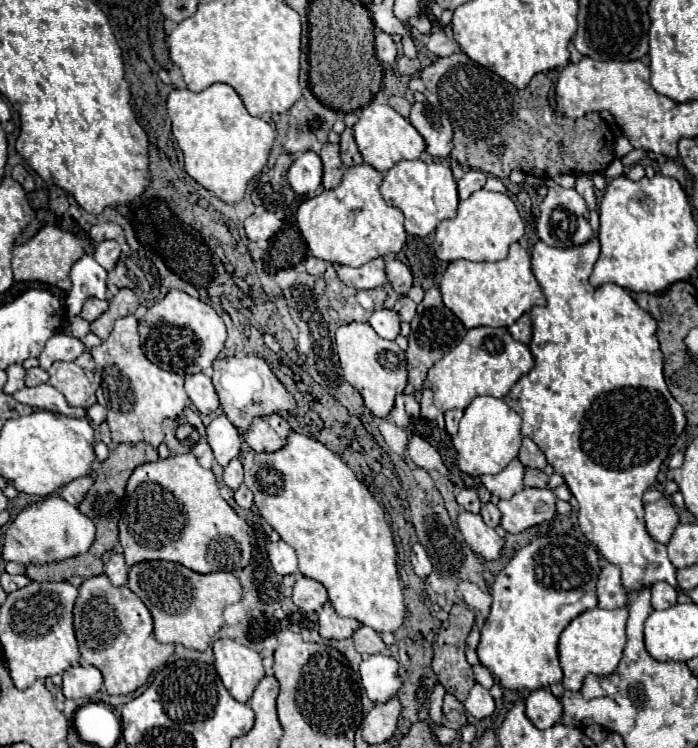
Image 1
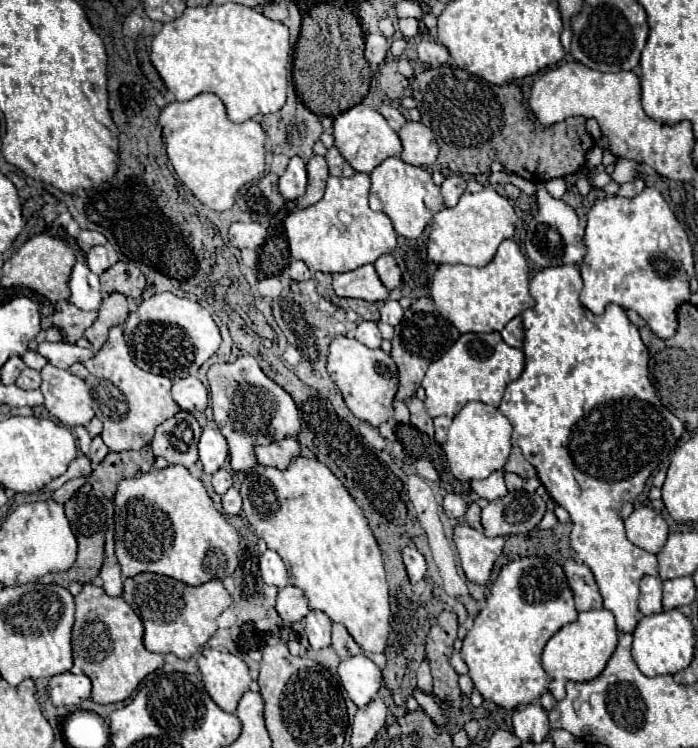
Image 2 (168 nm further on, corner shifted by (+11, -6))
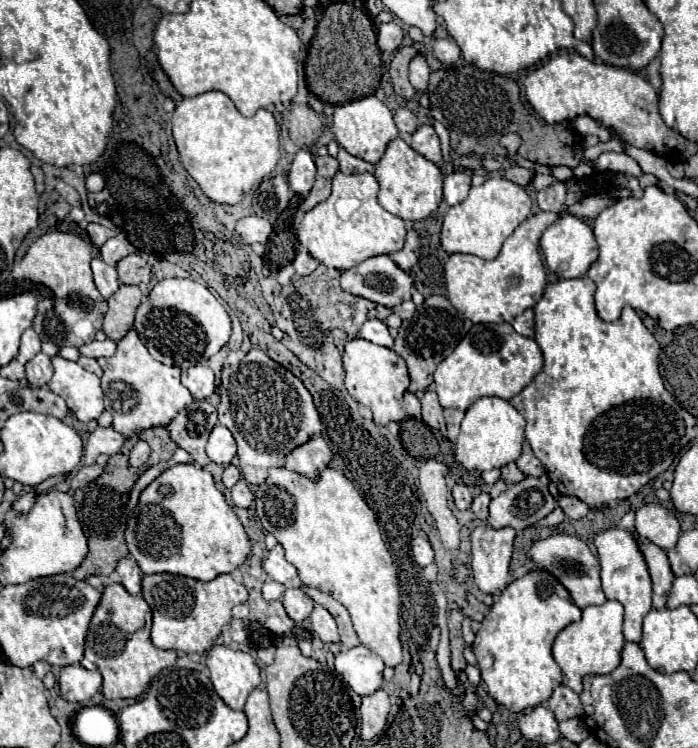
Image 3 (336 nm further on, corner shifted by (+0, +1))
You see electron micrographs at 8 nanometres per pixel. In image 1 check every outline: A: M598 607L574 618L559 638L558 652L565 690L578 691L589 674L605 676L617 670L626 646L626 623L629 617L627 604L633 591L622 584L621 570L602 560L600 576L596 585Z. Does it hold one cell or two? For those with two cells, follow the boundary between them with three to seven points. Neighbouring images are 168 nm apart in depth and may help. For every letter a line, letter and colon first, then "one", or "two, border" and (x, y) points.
A: two, border (598, 607), (608, 609), (626, 607)

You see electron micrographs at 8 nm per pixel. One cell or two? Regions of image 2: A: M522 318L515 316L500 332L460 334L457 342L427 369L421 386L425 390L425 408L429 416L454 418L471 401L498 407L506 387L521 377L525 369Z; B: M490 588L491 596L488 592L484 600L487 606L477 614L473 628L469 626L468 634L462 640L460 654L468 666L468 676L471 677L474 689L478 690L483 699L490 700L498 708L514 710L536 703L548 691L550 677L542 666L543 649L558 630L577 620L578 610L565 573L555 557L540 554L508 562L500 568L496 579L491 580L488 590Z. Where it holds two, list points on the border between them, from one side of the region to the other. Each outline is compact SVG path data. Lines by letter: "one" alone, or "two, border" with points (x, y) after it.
A: two, border (500, 332), (502, 339), (507, 344), (521, 349)
B: one

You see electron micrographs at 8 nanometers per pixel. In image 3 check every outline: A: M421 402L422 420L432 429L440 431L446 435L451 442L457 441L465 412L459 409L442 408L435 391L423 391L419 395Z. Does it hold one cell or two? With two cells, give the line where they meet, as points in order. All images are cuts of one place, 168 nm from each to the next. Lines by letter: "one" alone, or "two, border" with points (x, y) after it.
A: two, border (443, 408), (442, 413), (446, 434)

